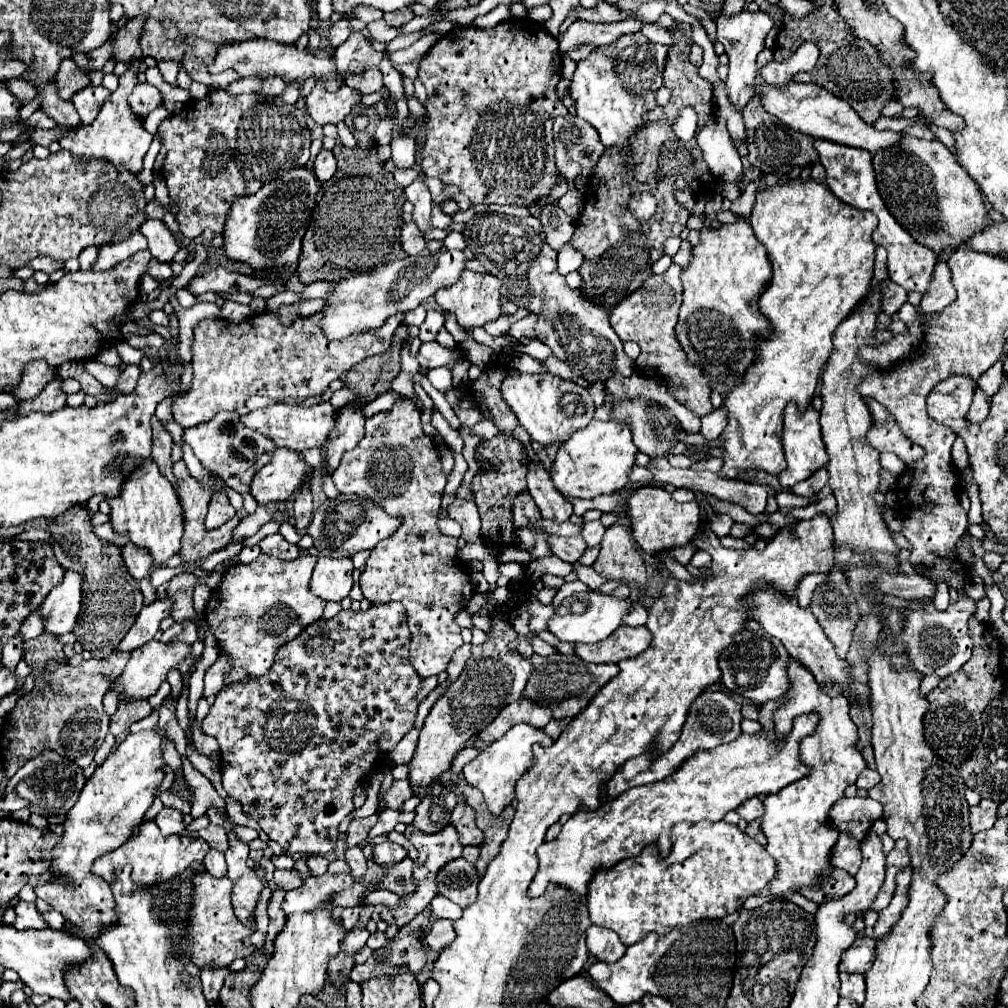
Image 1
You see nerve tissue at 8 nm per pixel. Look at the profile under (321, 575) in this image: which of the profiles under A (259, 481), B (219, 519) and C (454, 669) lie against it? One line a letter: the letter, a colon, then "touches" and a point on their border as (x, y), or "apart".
A: apart
B: apart
C: apart

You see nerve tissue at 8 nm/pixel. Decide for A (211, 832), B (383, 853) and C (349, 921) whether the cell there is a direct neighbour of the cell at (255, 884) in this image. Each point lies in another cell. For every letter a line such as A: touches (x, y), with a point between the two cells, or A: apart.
A: touches (225, 832)
B: apart
C: apart

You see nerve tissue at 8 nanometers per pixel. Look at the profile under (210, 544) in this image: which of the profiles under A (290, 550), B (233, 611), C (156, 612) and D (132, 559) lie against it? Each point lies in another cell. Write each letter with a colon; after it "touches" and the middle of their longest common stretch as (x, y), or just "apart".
A: apart
B: apart
C: apart
D: apart

